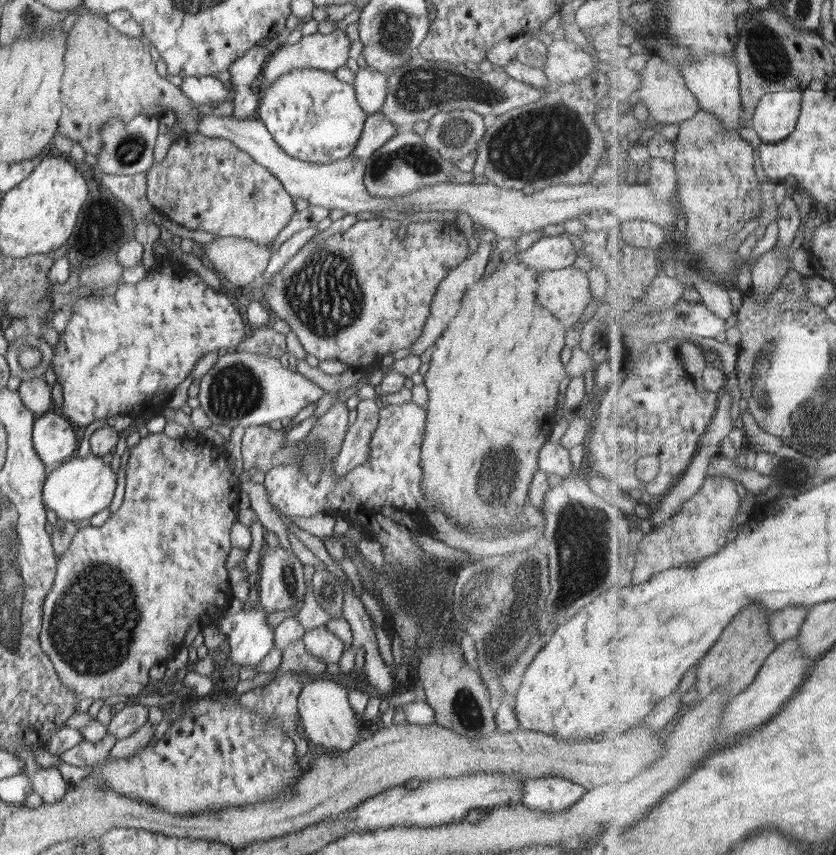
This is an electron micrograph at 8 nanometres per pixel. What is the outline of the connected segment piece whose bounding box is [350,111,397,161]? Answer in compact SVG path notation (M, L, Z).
M381 111L368 115L360 138L350 155L366 161L373 152L384 146L384 143L397 133L396 128L397 126Z

